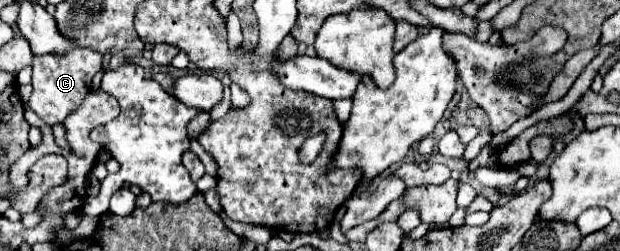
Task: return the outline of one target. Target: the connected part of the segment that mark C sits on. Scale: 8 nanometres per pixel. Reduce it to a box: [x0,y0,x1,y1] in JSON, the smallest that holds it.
[28,48,102,124]

